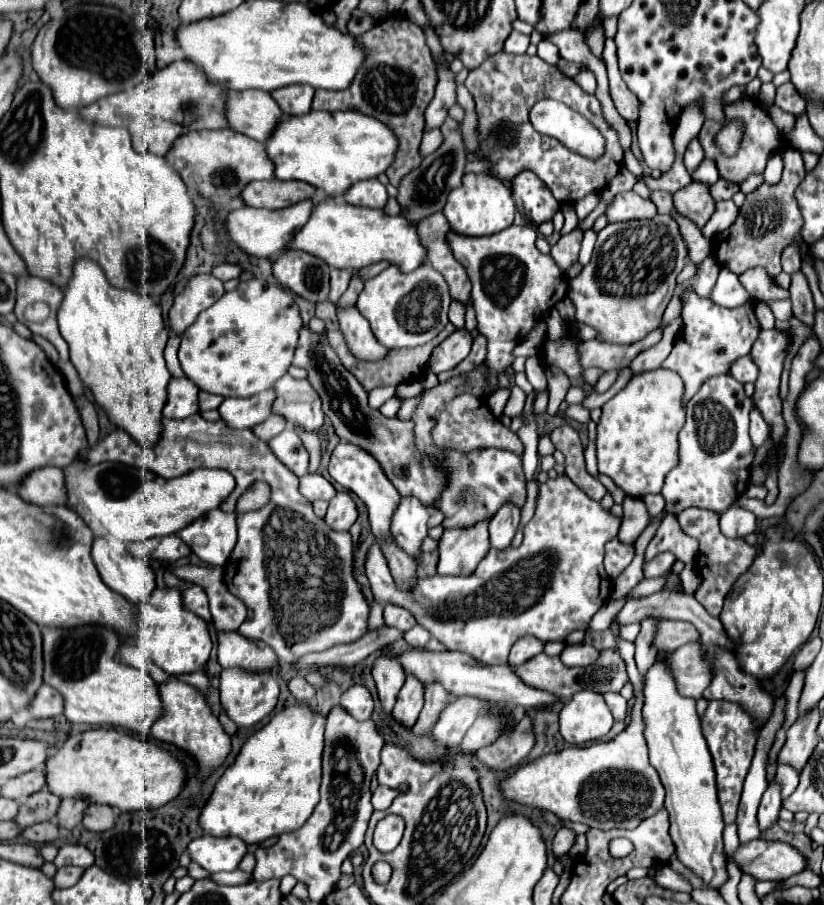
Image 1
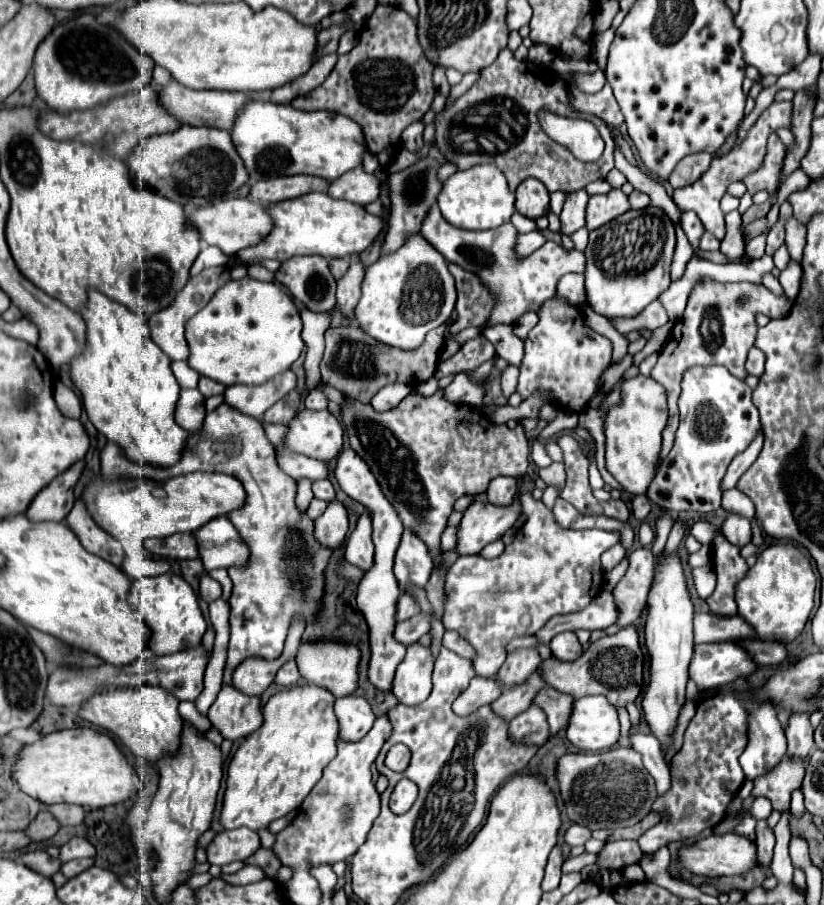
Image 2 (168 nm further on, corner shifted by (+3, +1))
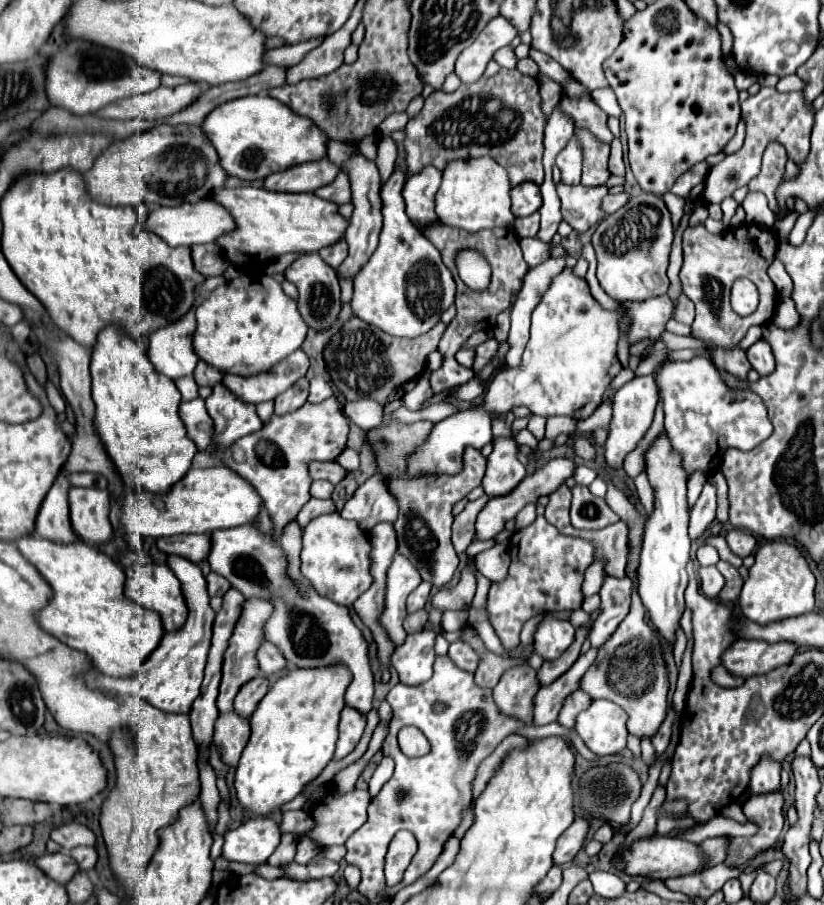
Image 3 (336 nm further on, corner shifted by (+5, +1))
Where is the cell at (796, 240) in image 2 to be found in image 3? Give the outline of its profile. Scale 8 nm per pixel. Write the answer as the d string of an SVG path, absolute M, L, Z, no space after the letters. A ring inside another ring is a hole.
M769 143L769 147L765 149L763 155L763 169L761 173L749 183L751 191L761 191L765 193L769 207L773 211L777 211L777 199L775 199L775 189L781 183L783 171L785 171L785 163L787 163L787 153L783 149L783 145L779 143Z

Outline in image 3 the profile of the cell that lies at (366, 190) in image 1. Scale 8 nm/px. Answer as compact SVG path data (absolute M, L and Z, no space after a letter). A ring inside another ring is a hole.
M341 171L337 175L337 179L325 187L319 187L315 191L315 195L327 199L327 201L335 201L337 205L343 205L343 203L349 203L351 201L351 185L349 185L349 177Z

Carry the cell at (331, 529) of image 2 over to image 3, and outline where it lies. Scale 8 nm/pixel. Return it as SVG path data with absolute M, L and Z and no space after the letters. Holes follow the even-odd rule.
M339 513L321 515L303 529L301 575L311 581L319 595L339 605L353 605L355 599L363 595L373 583L369 553L371 543L359 523L347 521Z

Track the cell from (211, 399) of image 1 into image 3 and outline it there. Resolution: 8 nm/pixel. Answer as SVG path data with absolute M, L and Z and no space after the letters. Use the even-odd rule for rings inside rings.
M199 359L197 369L195 369L195 381L197 381L197 385L213 387L213 385L217 385L221 379L223 379L223 371L219 371L219 369L215 369L215 367L211 367L211 365L207 365L205 361Z

